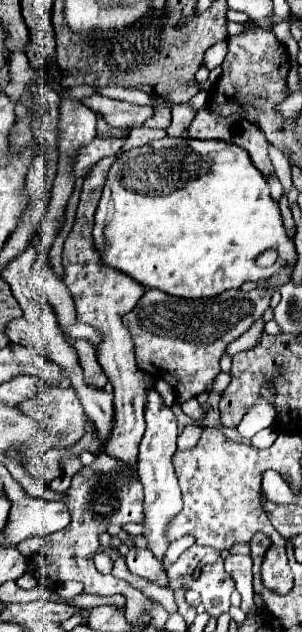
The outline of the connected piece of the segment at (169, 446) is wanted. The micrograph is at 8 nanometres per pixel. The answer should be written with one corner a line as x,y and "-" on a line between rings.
151,388
145,404
145,422
147,422
147,430
139,446
139,476
145,488
145,522
143,522
145,532
143,534
149,540
149,550
159,560
163,560
163,554
169,546
163,532
171,516
175,516
181,510
181,490
171,464
171,456
177,450
177,420
173,412
167,406
163,406
163,400
155,392
155,388

